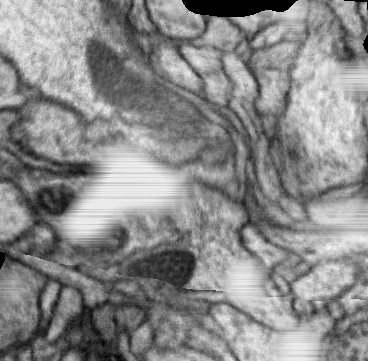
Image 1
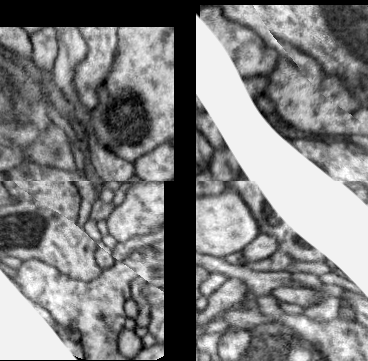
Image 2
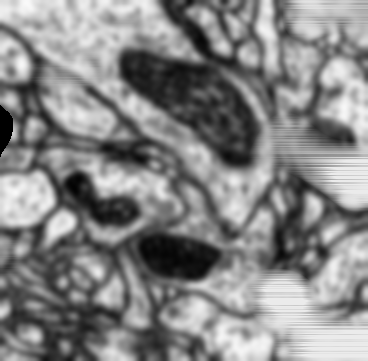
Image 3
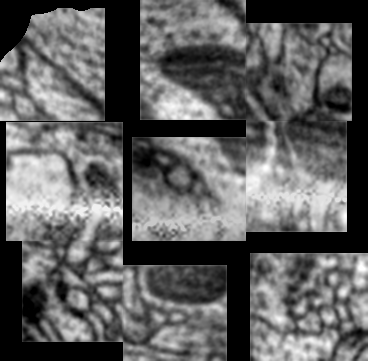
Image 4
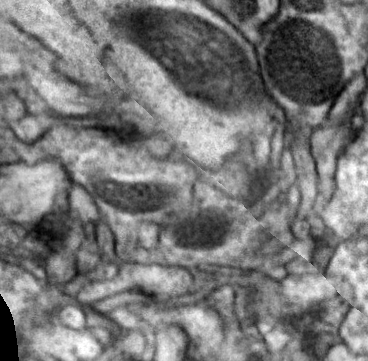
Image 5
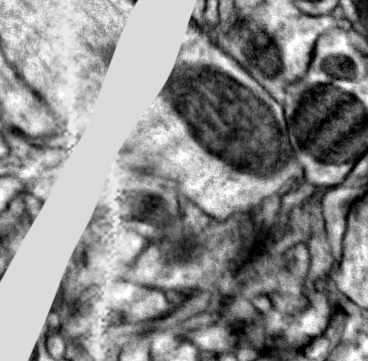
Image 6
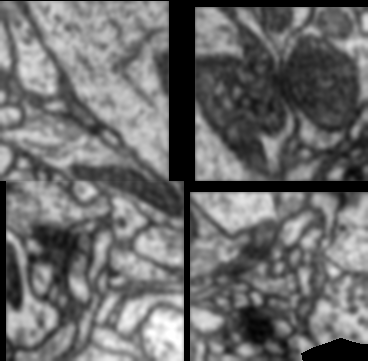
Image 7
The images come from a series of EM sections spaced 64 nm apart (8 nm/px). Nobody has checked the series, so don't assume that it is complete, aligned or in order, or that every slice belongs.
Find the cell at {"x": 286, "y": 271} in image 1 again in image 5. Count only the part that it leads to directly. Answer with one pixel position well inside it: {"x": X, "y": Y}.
{"x": 279, "y": 216}

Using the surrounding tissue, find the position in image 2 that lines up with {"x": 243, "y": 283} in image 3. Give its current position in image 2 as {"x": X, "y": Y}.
{"x": 75, "y": 247}

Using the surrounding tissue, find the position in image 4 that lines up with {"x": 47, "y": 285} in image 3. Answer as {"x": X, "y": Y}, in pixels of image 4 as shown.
{"x": 100, "y": 251}

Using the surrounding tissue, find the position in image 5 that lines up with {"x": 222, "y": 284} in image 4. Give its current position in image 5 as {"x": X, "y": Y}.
{"x": 228, "y": 227}

